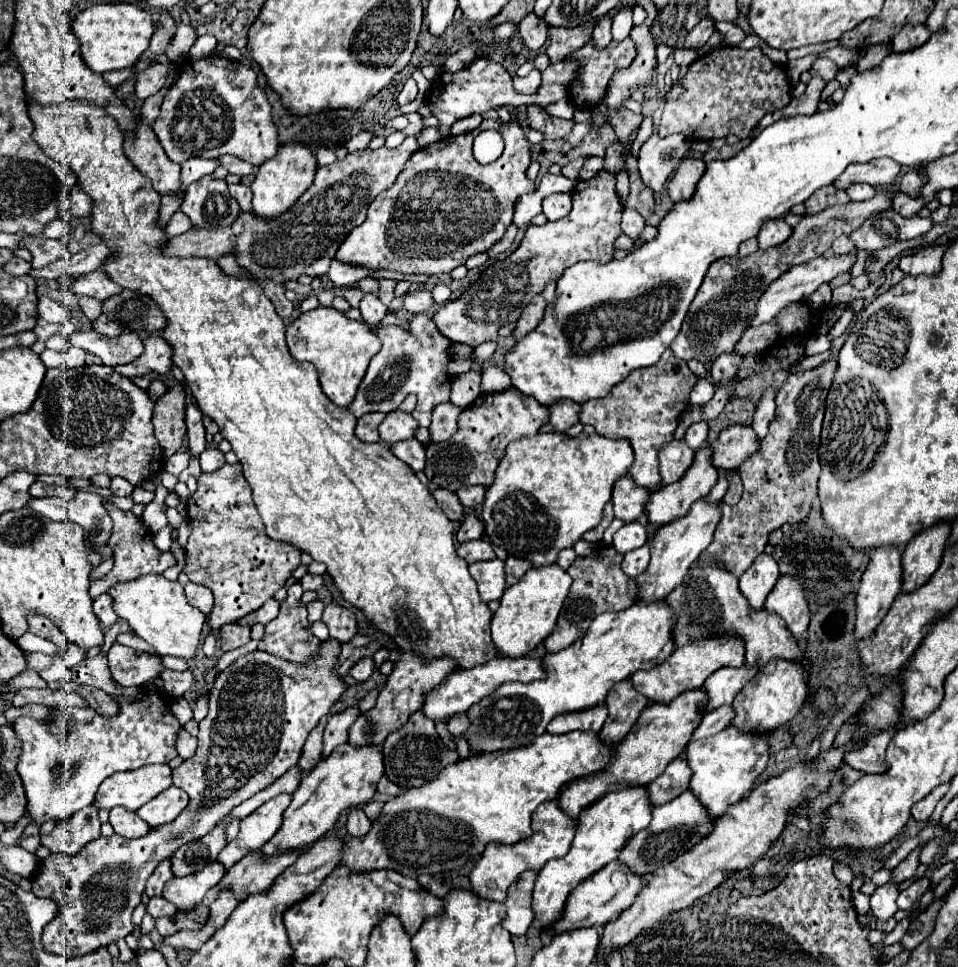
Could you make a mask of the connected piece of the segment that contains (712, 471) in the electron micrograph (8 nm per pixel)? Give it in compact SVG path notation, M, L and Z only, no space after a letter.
M710 445L702 447L694 455L692 467L684 473L684 477L672 485L666 485L652 493L650 501L646 503L646 515L654 525L666 525L672 519L686 515L690 505L704 495L718 481L718 469L710 463Z

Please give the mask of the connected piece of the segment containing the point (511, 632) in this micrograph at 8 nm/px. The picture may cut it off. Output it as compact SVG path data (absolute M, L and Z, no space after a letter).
M558 565L530 569L516 585L508 587L500 599L500 607L492 617L492 641L502 657L526 657L556 627L564 601L568 599L572 579Z

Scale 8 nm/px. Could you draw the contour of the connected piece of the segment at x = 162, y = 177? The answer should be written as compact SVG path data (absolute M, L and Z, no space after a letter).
M138 123L134 135L126 135L124 151L136 169L152 181L154 191L160 195L172 195L180 191L180 165L164 153L154 131L150 131L144 123Z

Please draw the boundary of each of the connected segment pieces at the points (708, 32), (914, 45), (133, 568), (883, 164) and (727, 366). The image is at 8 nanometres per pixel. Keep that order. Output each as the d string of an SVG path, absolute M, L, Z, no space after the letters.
M706 17L706 19L702 19L702 21L692 29L692 33L688 33L688 35L686 35L684 45L686 45L688 49L698 49L698 47L706 45L706 43L712 39L712 35L714 35L714 33L716 33L714 21Z
M906 25L892 41L892 51L894 53L902 53L902 51L912 51L922 47L922 43L926 43L930 39L930 31L926 29L926 25Z
M104 503L110 519L112 519L112 535L108 539L108 547L112 547L112 559L114 559L114 569L110 573L106 573L100 579L94 579L90 585L90 595L98 597L102 593L106 593L110 587L118 585L118 583L126 583L132 579L138 579L142 575L148 573L164 573L168 567L176 565L176 559L170 551L162 553L154 547L152 543L152 533L144 527L144 523L132 513L132 511L122 511L112 503Z
M872 159L870 163L850 163L846 171L834 181L836 187L846 189L850 183L868 183L868 185L890 185L902 167L892 159Z
M722 353L718 355L718 359L712 363L712 377L714 381L722 381L722 379L730 379L736 375L738 363L742 363L742 354Z

